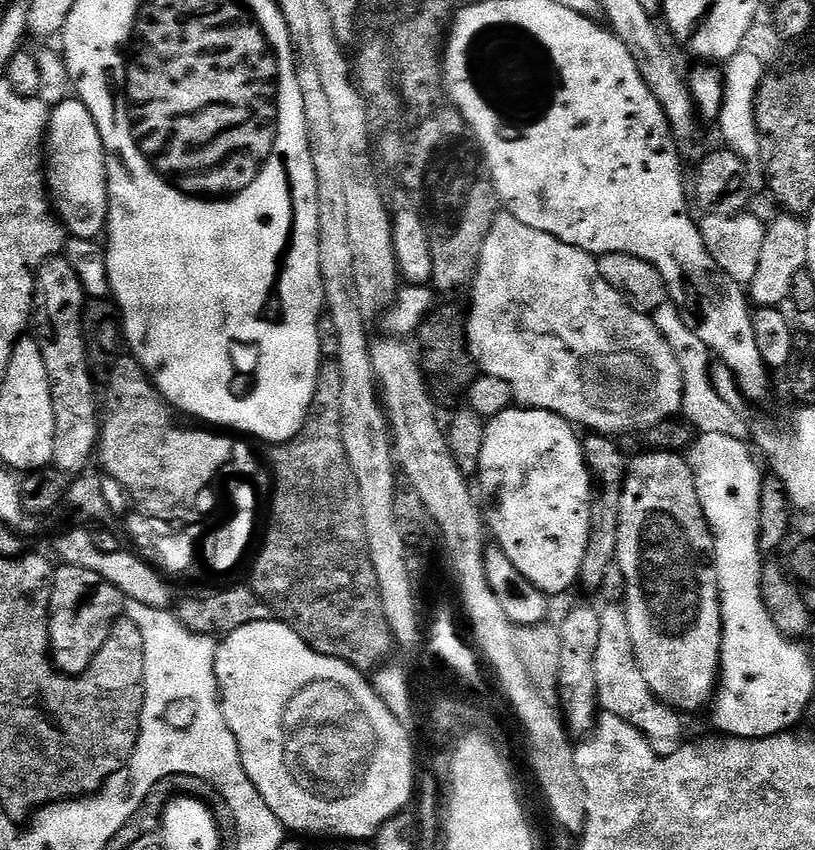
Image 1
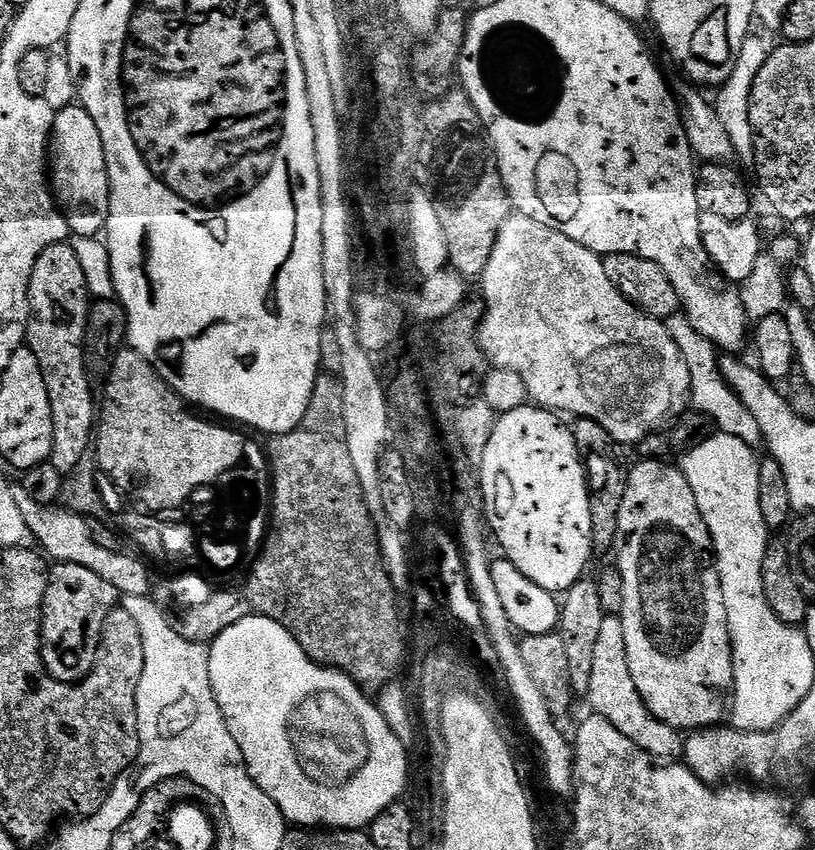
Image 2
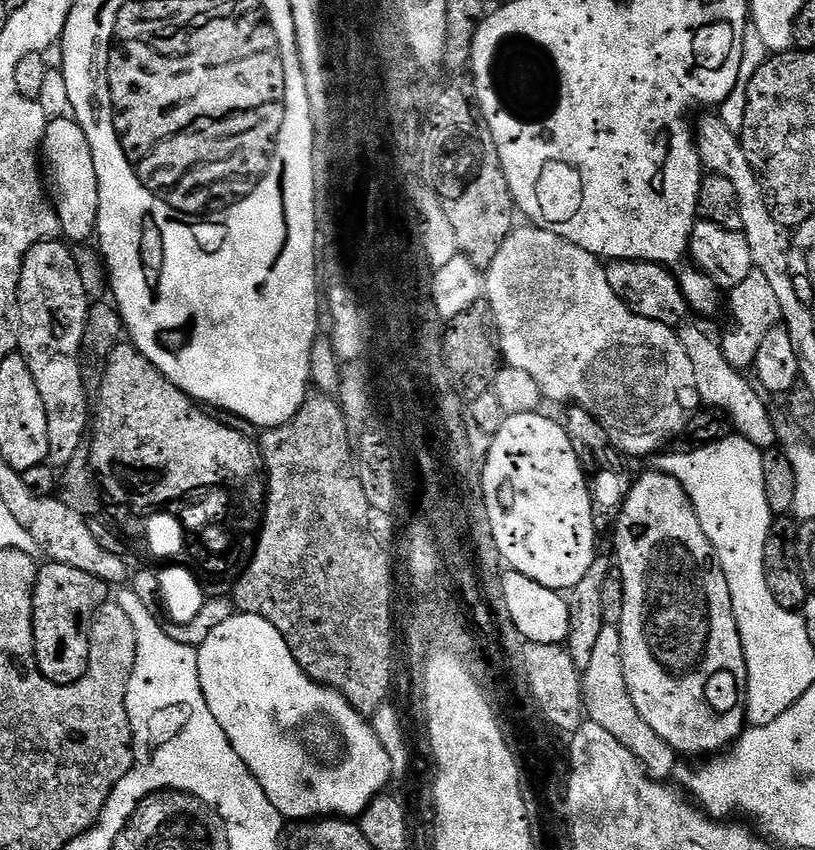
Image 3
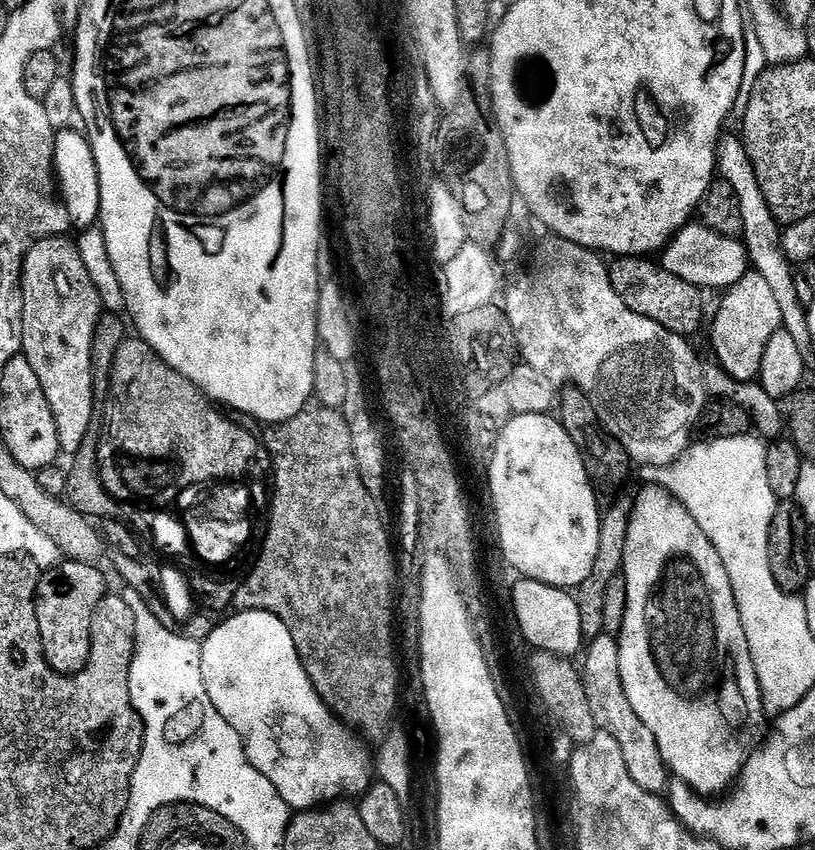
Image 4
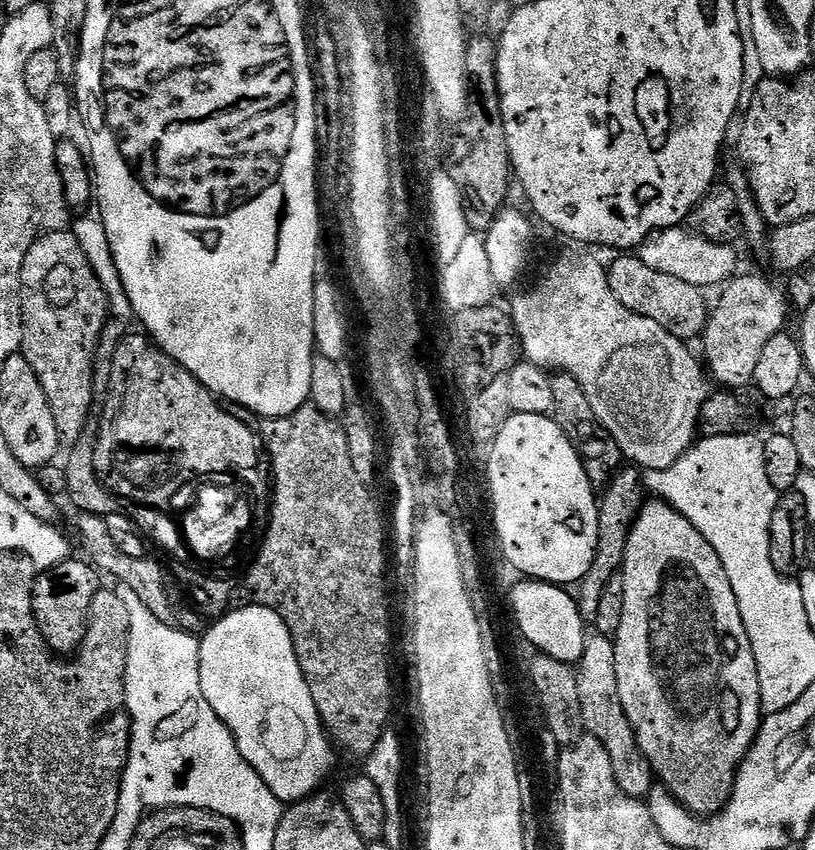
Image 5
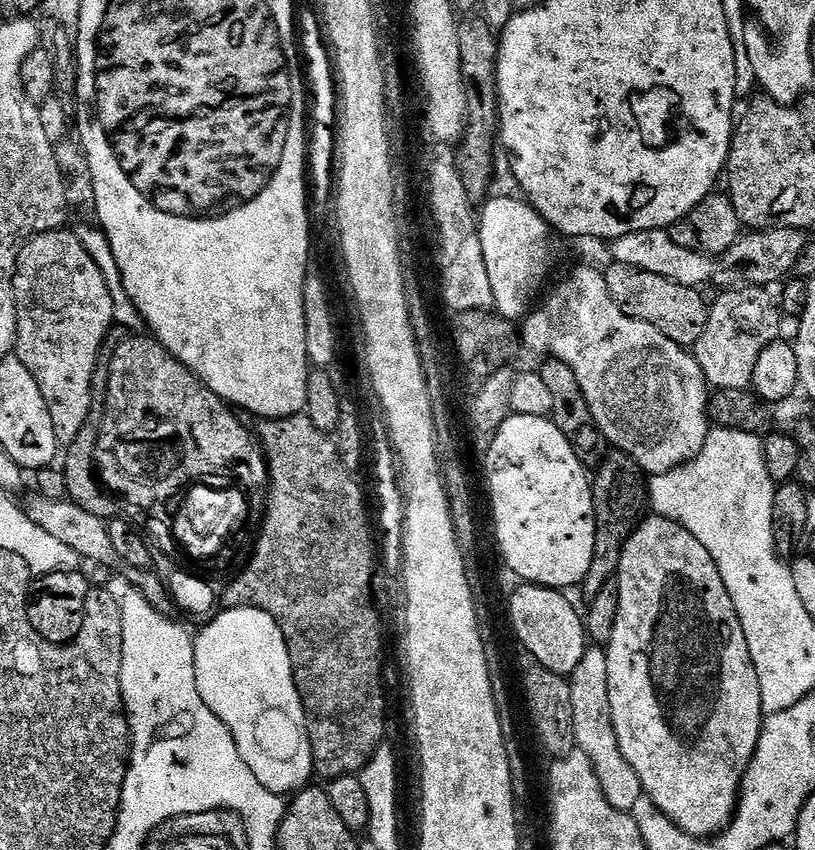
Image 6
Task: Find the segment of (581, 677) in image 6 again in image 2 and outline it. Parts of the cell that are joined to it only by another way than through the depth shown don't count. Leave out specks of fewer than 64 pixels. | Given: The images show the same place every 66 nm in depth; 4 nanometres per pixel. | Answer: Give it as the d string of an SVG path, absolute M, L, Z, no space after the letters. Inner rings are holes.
M605 615L602 631L598 633L598 643L594 646L594 670L590 670L590 686L586 699L592 703L591 711L606 718L614 730L626 734L634 746L638 746L653 761L667 766L675 764L683 757L685 737L679 731L661 722L646 706L634 678L630 678L630 662L626 662L626 634L622 630L619 615Z

